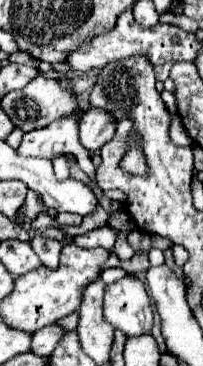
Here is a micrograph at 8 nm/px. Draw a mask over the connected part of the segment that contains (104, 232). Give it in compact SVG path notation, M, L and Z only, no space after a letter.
M101 226L101 228L95 228L87 234L81 234L75 238L75 244L77 246L83 246L83 248L95 248L95 246L103 246L103 248L113 248L115 246L115 240L117 240L119 232L111 226Z

